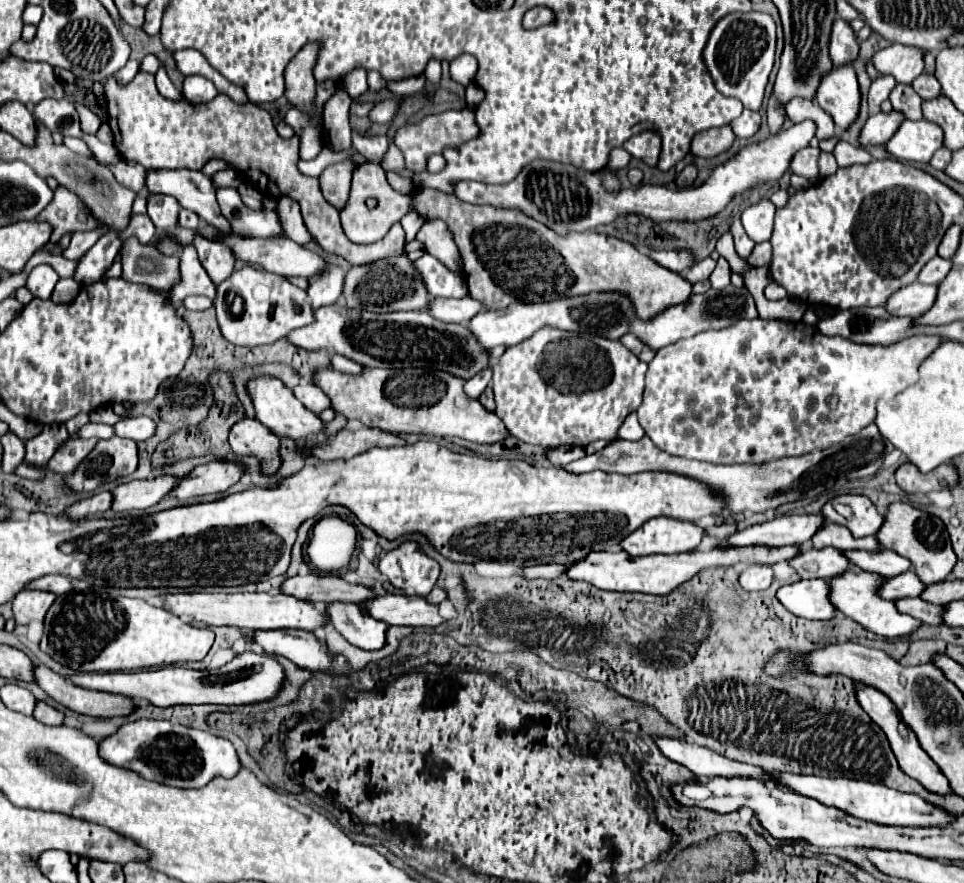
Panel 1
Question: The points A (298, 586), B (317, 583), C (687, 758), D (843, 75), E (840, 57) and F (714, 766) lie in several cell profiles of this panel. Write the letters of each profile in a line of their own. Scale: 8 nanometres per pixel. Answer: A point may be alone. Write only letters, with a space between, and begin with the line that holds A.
A B
C F
D
E

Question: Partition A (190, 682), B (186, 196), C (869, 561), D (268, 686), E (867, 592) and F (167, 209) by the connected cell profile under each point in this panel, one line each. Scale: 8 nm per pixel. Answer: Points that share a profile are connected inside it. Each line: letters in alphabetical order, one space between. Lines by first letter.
A D
B
C
E
F

